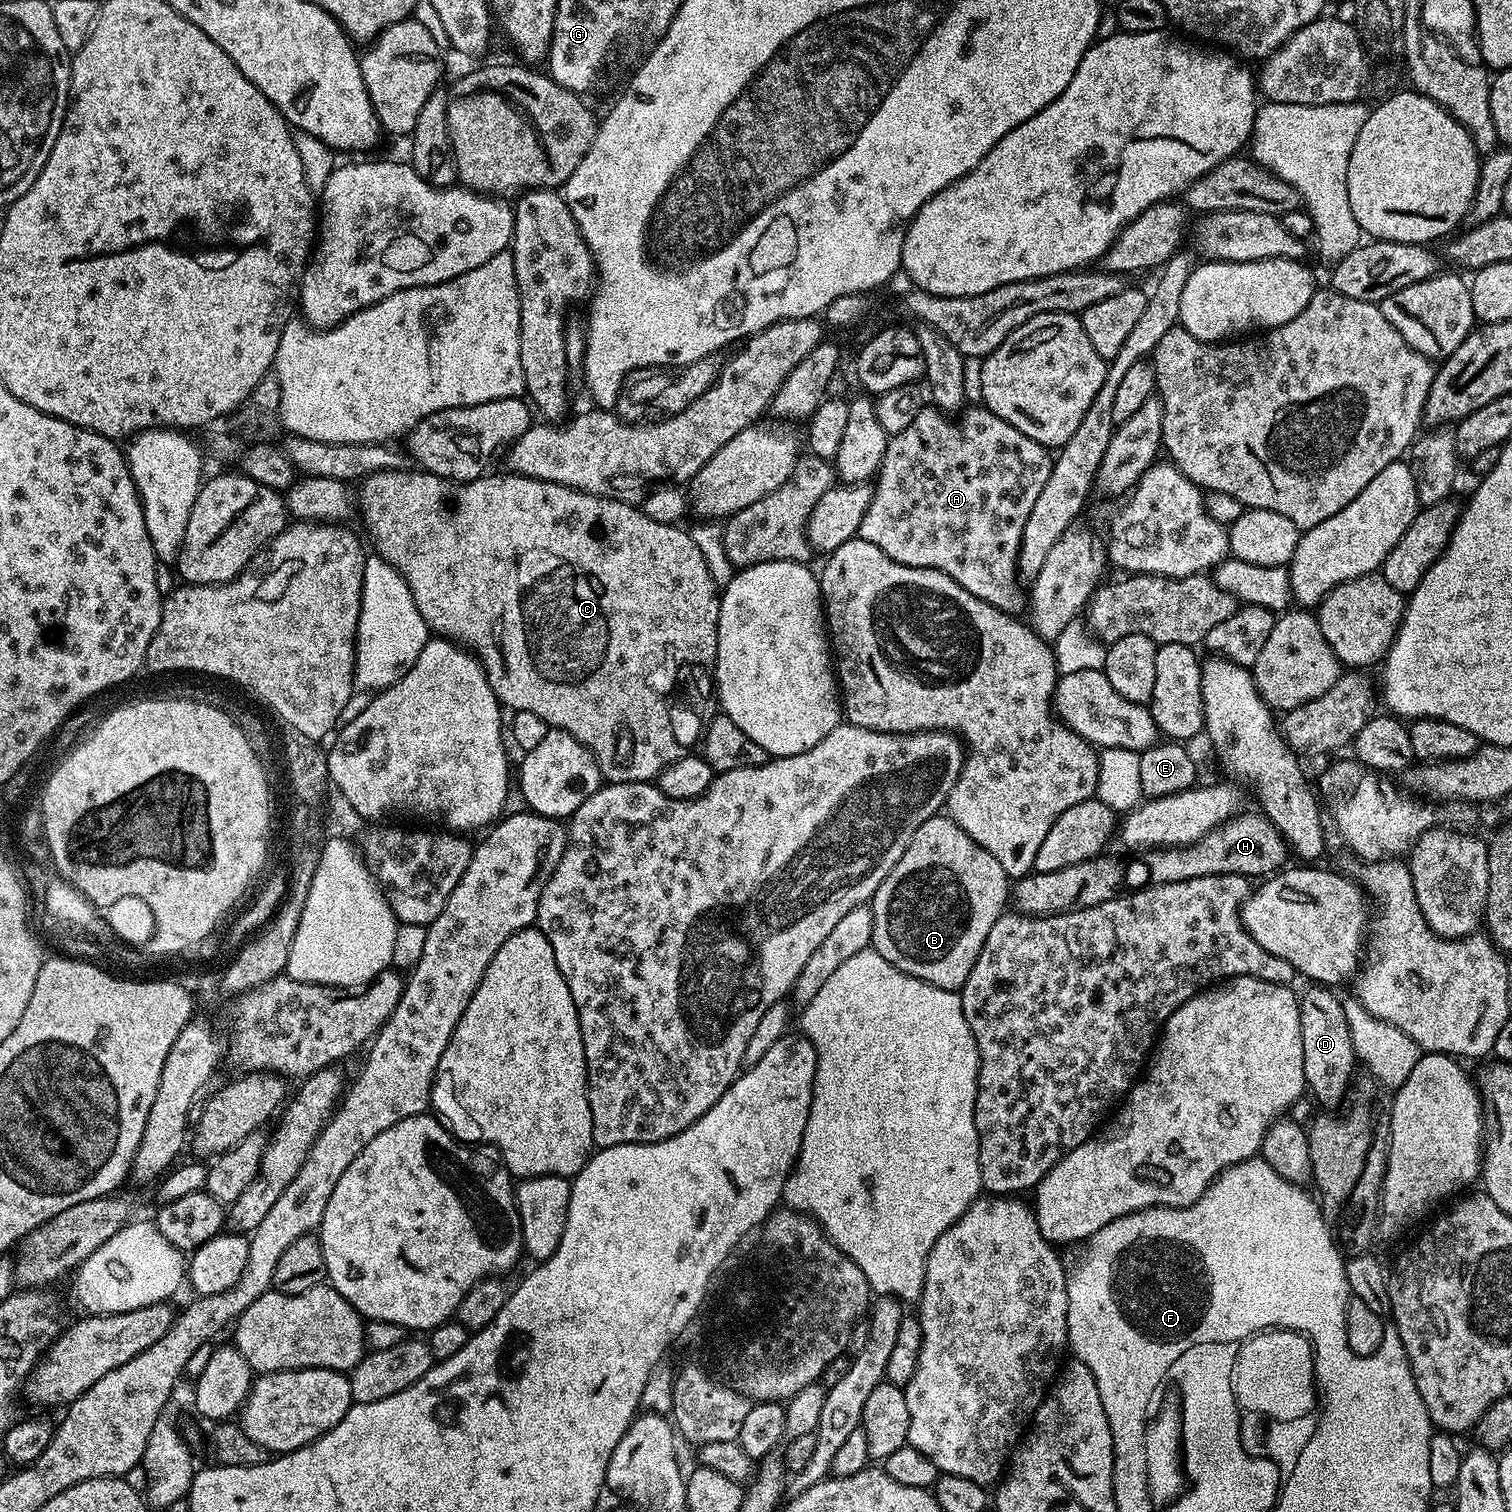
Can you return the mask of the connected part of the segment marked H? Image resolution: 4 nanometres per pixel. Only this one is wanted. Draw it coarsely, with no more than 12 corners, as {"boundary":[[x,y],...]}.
{"boundary":[[1259,811],[1193,844],[1145,851],[1131,887],[1222,874],[1267,878],[1290,860]]}

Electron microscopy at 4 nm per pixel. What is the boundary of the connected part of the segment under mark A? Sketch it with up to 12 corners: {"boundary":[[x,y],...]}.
{"boundary":[[989,408],[889,435],[859,539],[1020,614],[1053,453]]}

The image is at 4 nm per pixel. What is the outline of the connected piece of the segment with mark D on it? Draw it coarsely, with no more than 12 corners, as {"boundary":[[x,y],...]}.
{"boundary":[[1328,986],[1299,993],[1307,1091],[1324,1110],[1358,1066],[1350,1016]]}

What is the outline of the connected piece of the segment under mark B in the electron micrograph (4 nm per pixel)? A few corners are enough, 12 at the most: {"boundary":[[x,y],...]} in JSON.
{"boundary":[[949,816],[872,896],[871,947],[963,988],[1010,877]]}

